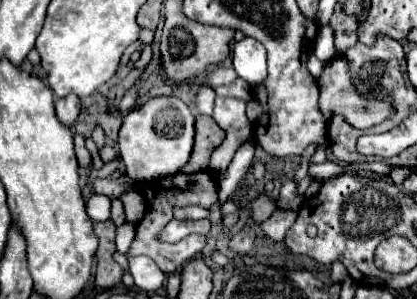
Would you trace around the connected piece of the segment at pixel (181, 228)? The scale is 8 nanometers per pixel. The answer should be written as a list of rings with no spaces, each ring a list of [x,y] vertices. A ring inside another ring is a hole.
[[[172,219],[160,233],[160,241],[166,243],[178,243],[180,239],[184,239],[190,233],[202,233],[208,235],[210,233],[210,221],[208,219],[200,219],[200,221],[178,221]]]

